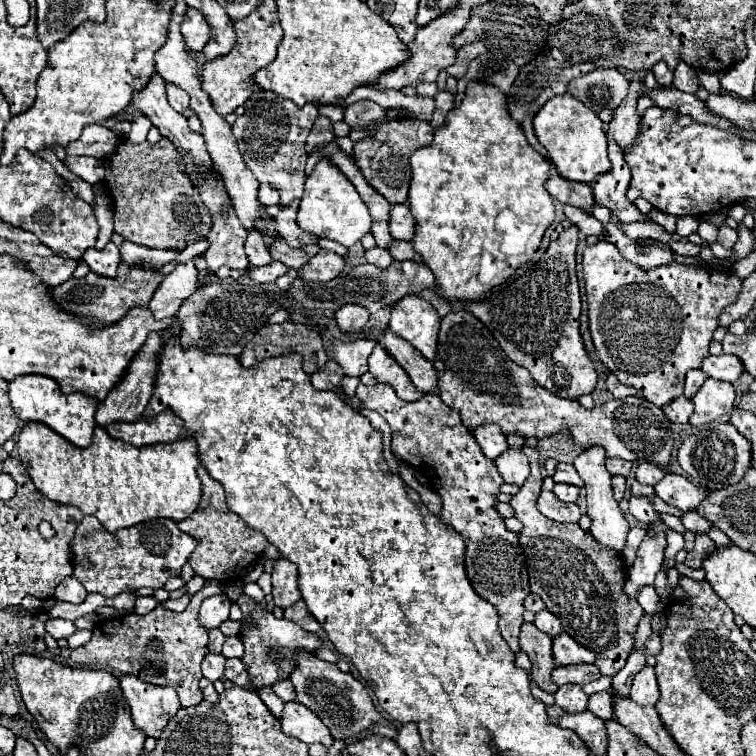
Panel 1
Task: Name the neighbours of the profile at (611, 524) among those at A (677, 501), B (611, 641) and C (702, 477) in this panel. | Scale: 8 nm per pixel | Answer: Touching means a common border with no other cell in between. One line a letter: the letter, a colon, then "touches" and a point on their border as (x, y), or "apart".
A: apart
B: touches (602, 545)
C: apart

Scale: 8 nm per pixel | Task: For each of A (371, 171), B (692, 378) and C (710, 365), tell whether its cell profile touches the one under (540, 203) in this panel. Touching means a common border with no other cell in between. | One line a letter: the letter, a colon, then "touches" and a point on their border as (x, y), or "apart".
A: touches (410, 164)
B: apart
C: apart

